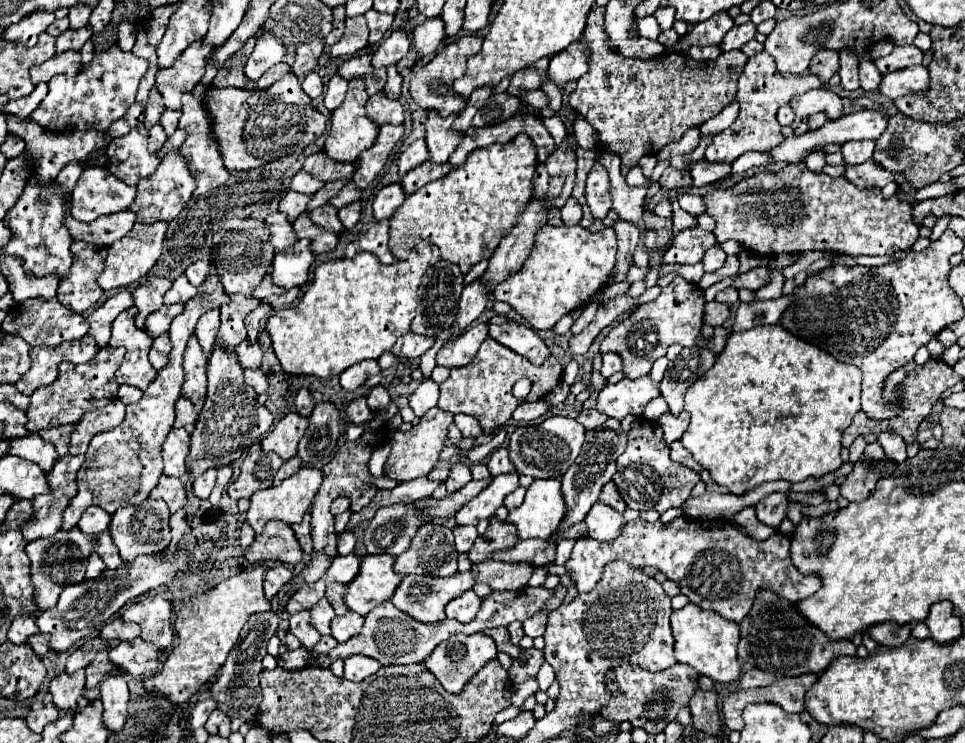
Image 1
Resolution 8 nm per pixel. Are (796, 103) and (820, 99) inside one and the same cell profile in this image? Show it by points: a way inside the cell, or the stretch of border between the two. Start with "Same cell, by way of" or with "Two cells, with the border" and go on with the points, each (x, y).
Same cell, by way of (808, 102)

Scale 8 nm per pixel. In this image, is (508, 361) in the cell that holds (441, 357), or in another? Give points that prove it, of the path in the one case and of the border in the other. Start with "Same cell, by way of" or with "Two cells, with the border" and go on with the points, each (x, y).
Two cells, with the border (451, 369), (466, 366), (466, 364), (473, 362), (474, 356), (478, 353), (482, 342), (489, 337)

